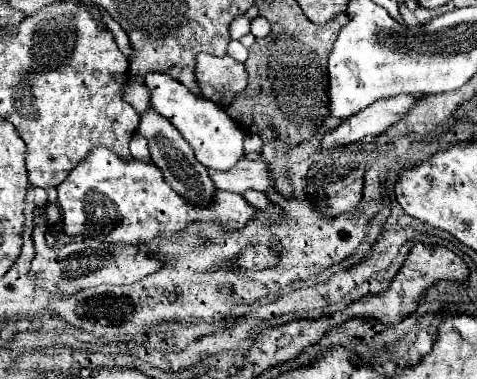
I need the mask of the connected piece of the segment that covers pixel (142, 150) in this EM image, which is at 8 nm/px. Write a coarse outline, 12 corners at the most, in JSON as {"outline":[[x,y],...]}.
{"outline":[[141,134],[131,140],[131,154],[139,160],[149,160],[147,140]]}

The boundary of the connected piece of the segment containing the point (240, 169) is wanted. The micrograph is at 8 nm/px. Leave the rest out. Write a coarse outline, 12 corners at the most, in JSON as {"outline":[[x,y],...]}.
{"outline":[[243,158],[235,168],[209,176],[219,190],[243,194],[275,186],[263,160]]}

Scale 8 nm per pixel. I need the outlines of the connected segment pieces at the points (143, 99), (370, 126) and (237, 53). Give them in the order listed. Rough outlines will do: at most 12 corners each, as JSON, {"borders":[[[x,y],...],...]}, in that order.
{"borders":[[[129,78],[125,100],[139,114],[149,106],[141,78]],[[421,98],[377,100],[323,138],[323,150],[381,134]],[[239,40],[229,42],[227,54],[237,62],[247,60],[247,48]]]}

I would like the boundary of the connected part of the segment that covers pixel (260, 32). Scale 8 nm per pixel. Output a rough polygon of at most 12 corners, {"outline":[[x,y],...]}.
{"outline":[[257,16],[251,22],[251,34],[261,38],[271,32],[267,20]]}

